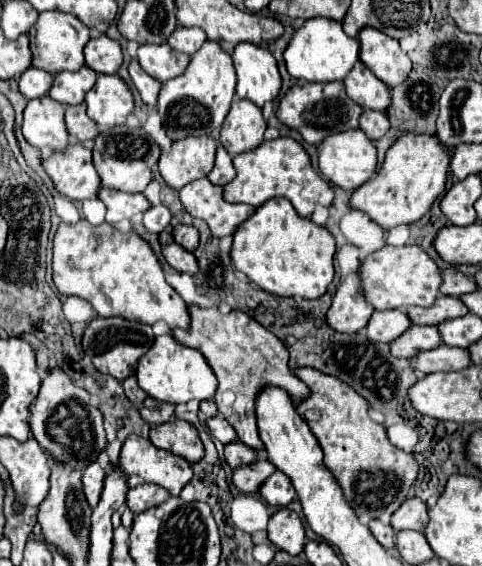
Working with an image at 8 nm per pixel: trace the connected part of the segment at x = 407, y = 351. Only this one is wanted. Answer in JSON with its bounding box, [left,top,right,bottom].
[391,325,441,359]

